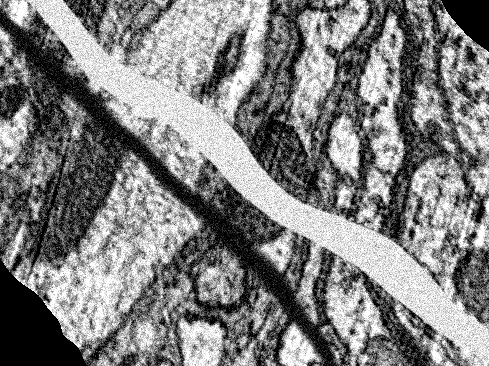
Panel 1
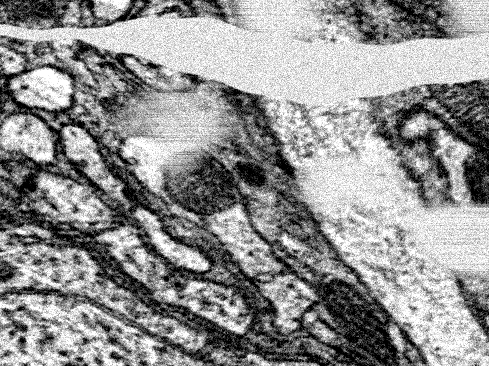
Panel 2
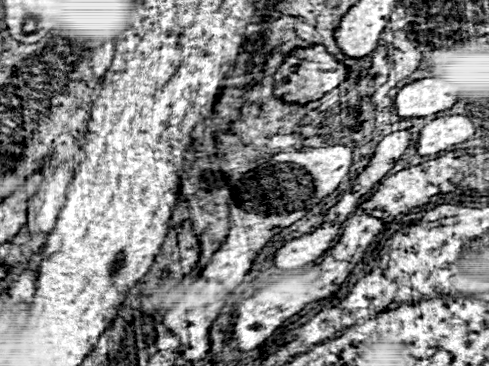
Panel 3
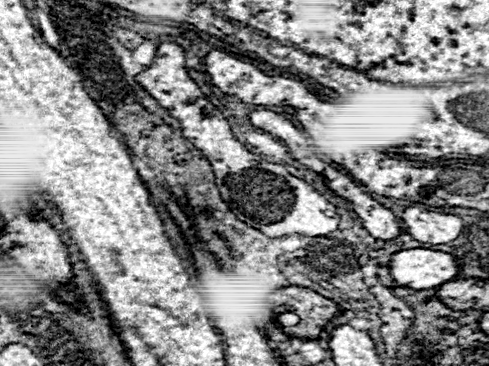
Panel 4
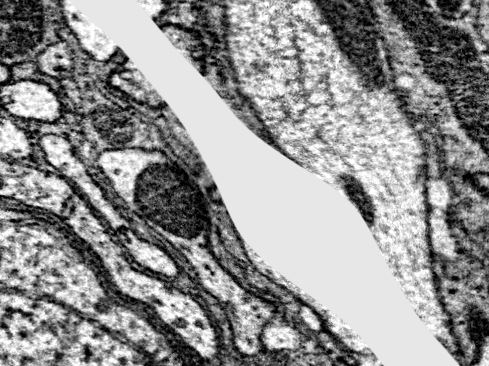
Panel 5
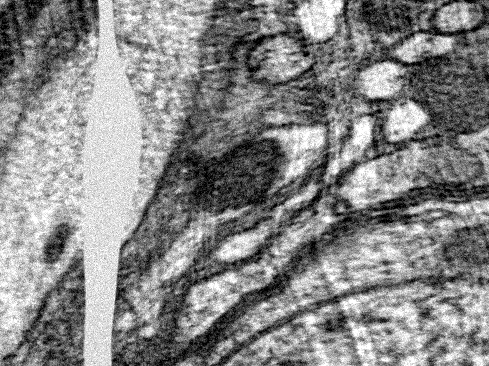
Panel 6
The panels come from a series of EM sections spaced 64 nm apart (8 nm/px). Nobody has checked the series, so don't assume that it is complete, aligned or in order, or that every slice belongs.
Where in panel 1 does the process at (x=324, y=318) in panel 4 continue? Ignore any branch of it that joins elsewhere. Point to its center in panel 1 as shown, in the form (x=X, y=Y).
(x=219, y=271)

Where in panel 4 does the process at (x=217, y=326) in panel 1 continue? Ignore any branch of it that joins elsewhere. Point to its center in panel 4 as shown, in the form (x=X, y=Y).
(x=353, y=351)

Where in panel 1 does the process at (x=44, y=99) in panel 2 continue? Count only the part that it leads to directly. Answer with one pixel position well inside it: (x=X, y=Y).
(x=301, y=352)

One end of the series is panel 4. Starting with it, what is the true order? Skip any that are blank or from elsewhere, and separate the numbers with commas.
4, 2, 3, 6, 5, 1

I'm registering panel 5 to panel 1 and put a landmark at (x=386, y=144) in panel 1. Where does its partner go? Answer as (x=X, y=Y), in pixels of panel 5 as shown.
(x=137, y=281)

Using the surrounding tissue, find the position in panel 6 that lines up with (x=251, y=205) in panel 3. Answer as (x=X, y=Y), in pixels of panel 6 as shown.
(x=216, y=194)

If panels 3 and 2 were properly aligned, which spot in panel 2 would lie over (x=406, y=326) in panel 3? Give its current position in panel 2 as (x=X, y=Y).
(x=82, y=320)

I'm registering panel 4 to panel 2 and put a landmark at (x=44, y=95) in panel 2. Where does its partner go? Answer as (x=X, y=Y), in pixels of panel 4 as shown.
(x=410, y=263)

